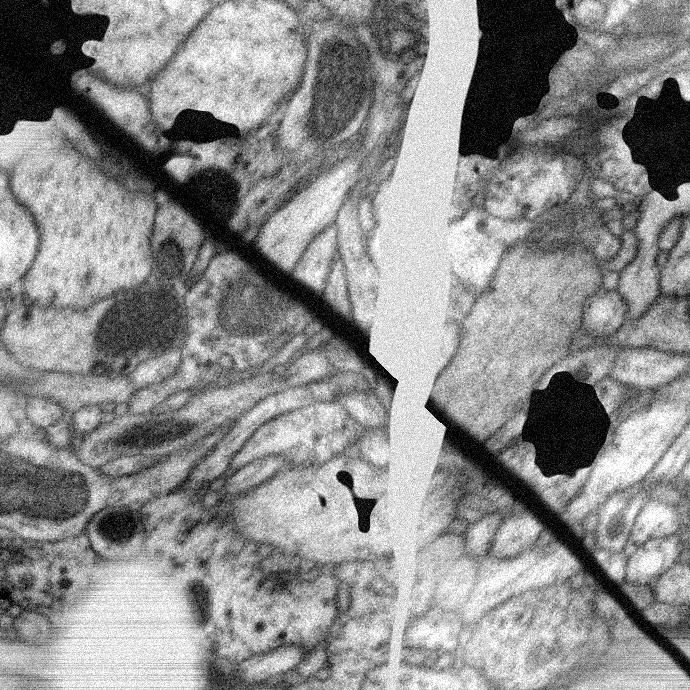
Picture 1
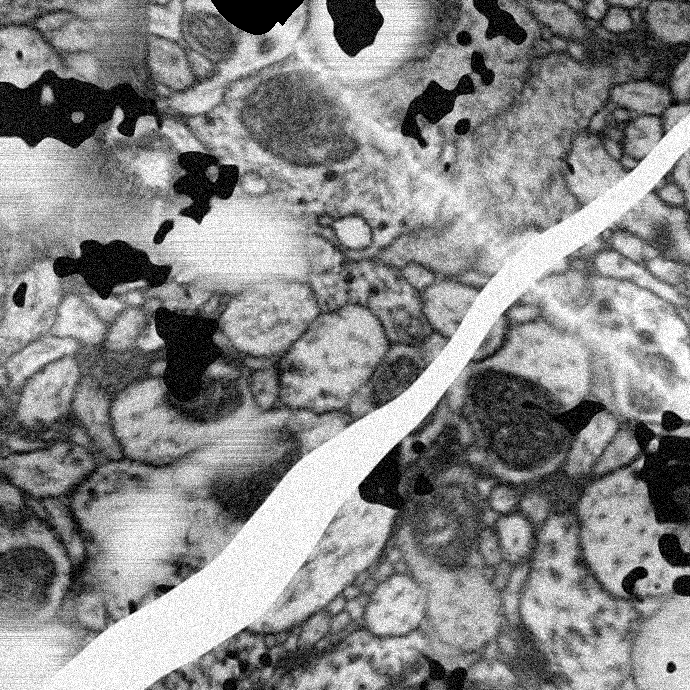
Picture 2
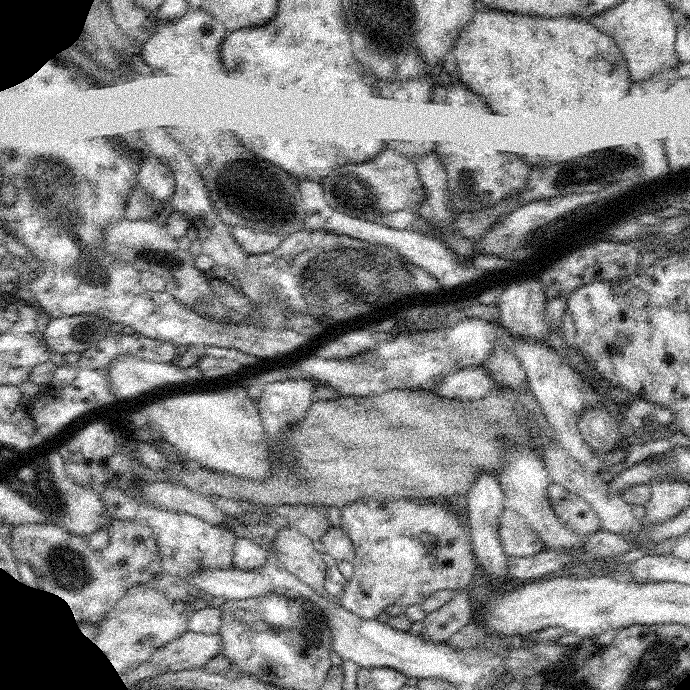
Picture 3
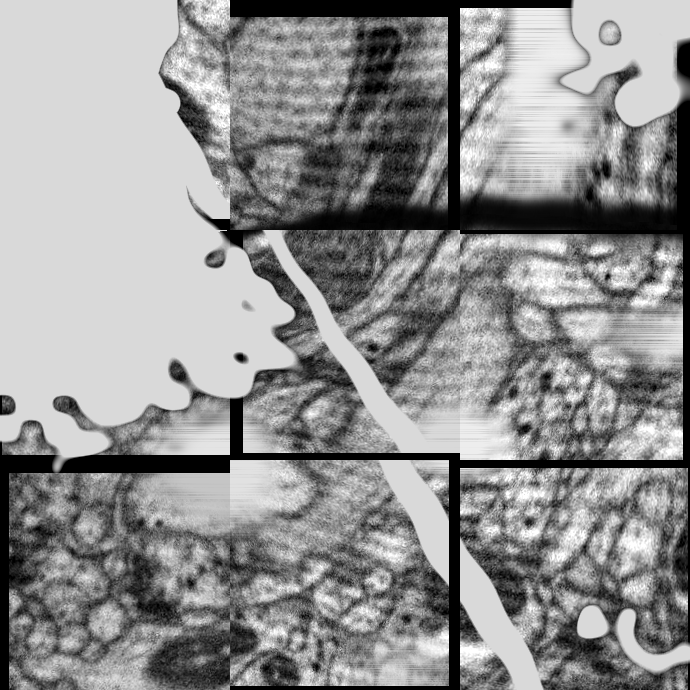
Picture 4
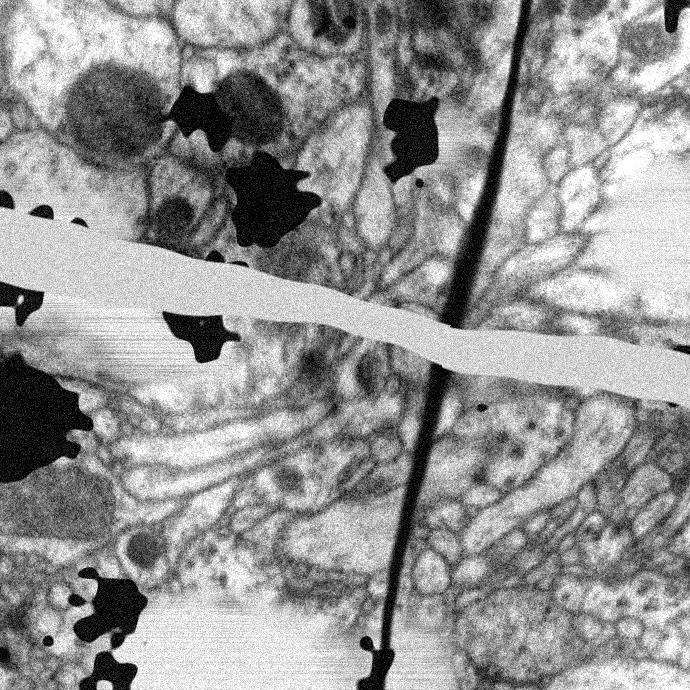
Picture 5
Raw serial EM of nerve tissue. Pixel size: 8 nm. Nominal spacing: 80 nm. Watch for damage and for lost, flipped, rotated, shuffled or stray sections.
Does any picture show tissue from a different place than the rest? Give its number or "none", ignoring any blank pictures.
2

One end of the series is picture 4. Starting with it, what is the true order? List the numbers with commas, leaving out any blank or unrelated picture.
4, 3, 1, 5

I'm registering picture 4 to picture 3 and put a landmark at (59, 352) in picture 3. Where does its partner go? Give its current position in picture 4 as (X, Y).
(105, 542)

